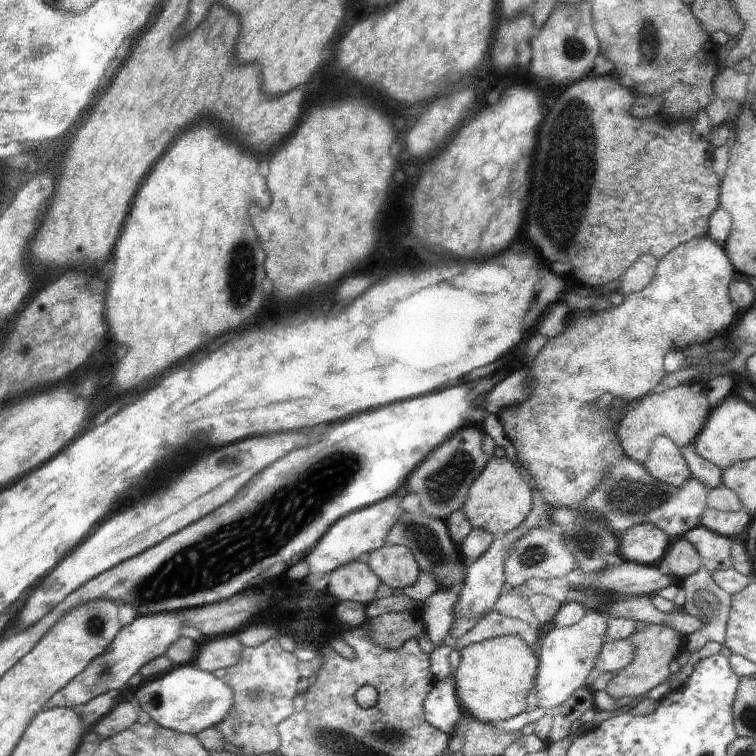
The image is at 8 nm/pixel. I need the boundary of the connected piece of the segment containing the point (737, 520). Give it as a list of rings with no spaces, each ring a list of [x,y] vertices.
[[[746,508],[736,512],[720,512],[709,509],[705,511],[701,525],[709,528],[712,532],[720,533],[722,536],[738,536],[742,534],[751,523],[752,515]]]

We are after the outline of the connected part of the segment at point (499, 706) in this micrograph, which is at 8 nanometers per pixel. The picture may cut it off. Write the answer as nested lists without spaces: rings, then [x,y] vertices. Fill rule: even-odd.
[[[516,634],[470,643],[460,650],[460,663],[453,673],[456,698],[478,720],[500,725],[528,708],[526,698],[534,688],[536,668],[540,668],[538,658]]]

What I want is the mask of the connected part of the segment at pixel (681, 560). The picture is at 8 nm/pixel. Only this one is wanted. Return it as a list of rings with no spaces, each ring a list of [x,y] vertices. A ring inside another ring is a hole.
[[[684,537],[670,541],[660,565],[680,581],[704,568],[699,552]]]

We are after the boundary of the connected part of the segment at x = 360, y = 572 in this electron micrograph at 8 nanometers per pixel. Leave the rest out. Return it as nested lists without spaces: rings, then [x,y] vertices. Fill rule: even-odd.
[[[364,559],[353,561],[330,573],[327,590],[340,601],[354,601],[366,607],[376,598],[378,577]]]

